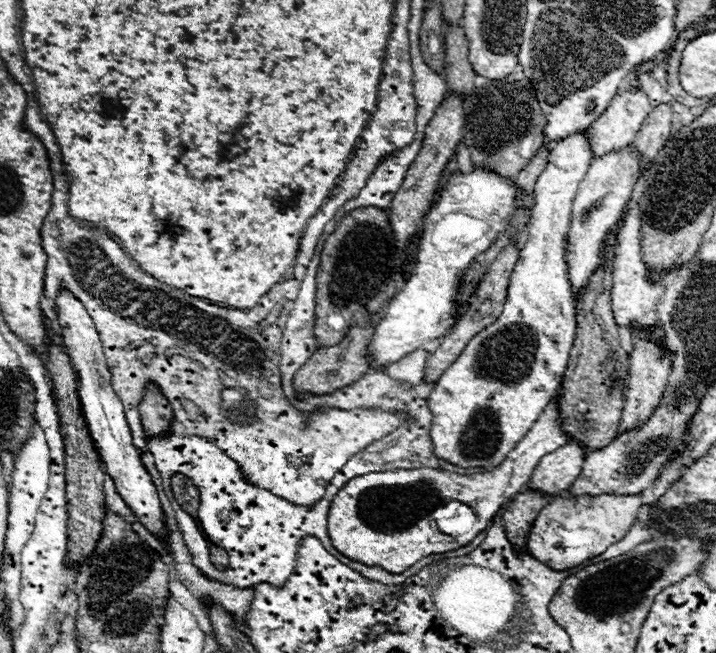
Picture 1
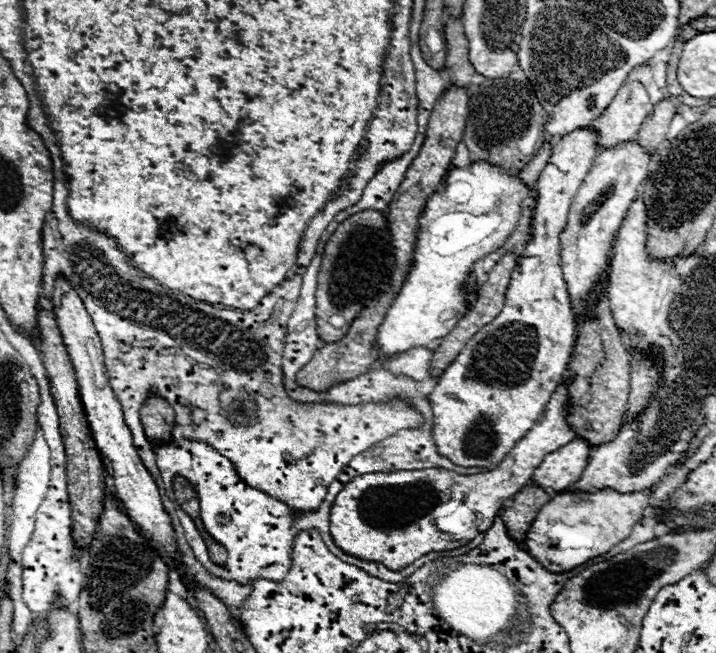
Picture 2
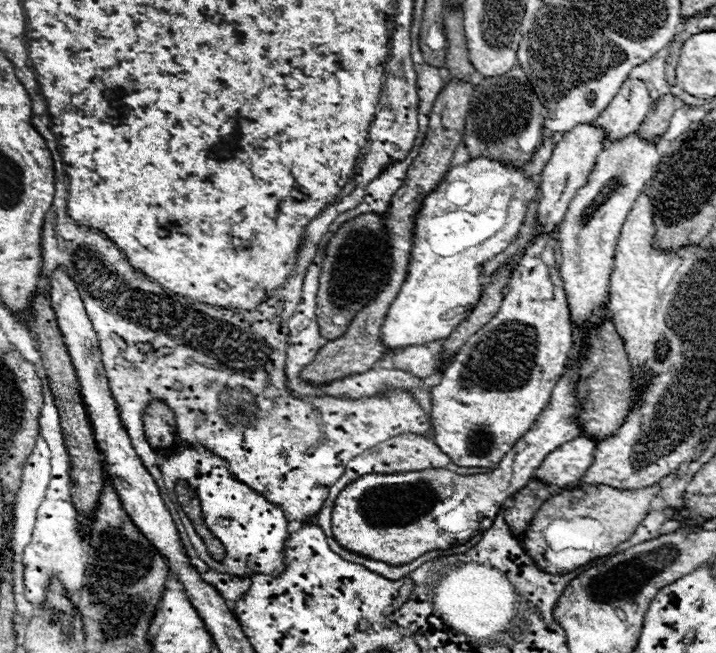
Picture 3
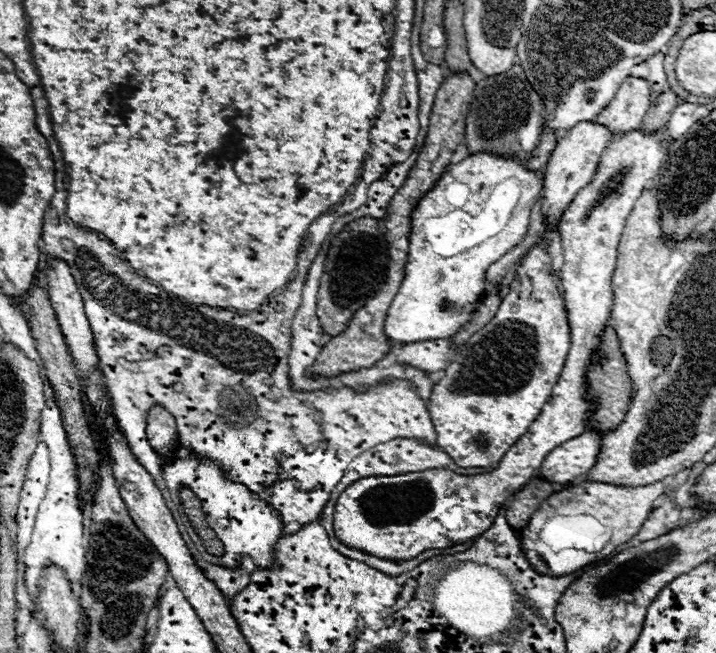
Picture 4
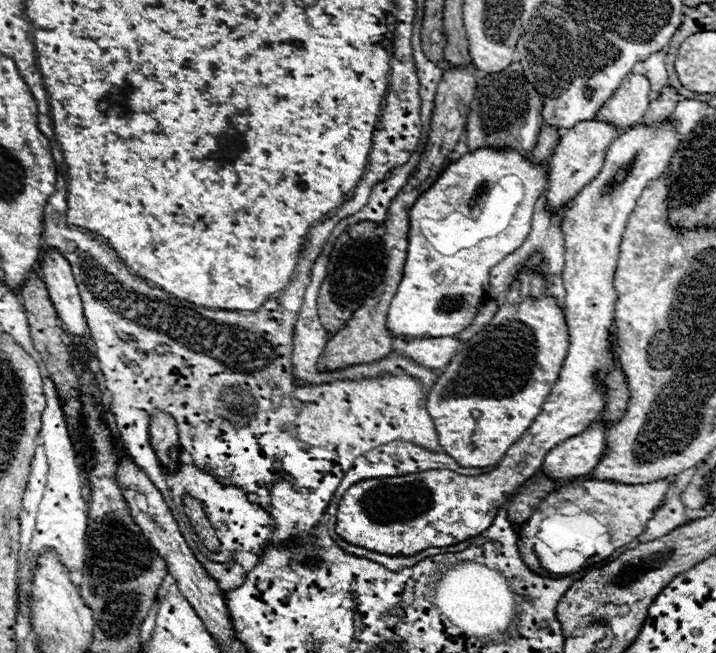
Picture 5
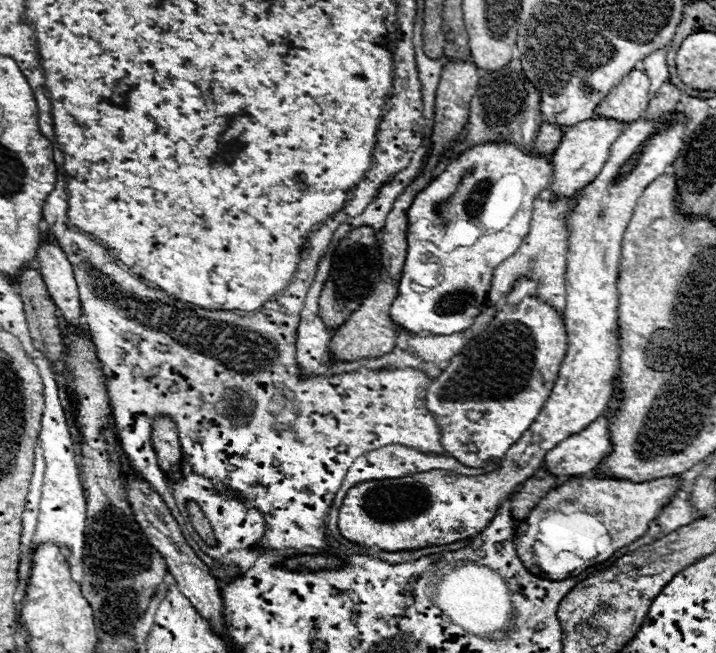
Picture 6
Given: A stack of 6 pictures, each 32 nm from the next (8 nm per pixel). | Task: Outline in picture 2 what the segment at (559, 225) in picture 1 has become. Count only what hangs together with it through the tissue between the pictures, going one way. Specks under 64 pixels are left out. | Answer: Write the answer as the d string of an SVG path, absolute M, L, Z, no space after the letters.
M574 130L574 134L566 134L552 146L552 156L542 170L536 182L536 208L530 226L530 242L520 252L520 258L514 266L506 300L502 312L480 332L476 332L458 358L444 370L434 392L428 396L430 408L434 412L432 438L438 448L438 454L448 458L452 464L462 468L484 466L488 470L496 468L504 456L514 448L514 444L526 436L532 424L542 414L544 406L552 398L558 382L566 374L566 366L570 362L570 352L574 346L574 310L568 294L568 286L562 274L562 244L560 234L566 228L568 212L572 198L576 196L578 186L586 178L592 162L596 158L596 134L586 130Z

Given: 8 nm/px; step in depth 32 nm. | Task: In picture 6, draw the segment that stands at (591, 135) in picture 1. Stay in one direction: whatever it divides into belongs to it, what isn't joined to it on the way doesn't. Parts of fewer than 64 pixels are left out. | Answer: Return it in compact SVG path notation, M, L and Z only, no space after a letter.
M632 70L622 82L612 90L610 98L598 106L598 118L614 118L616 122L632 124L640 118L640 112L648 108L650 80L644 72Z

